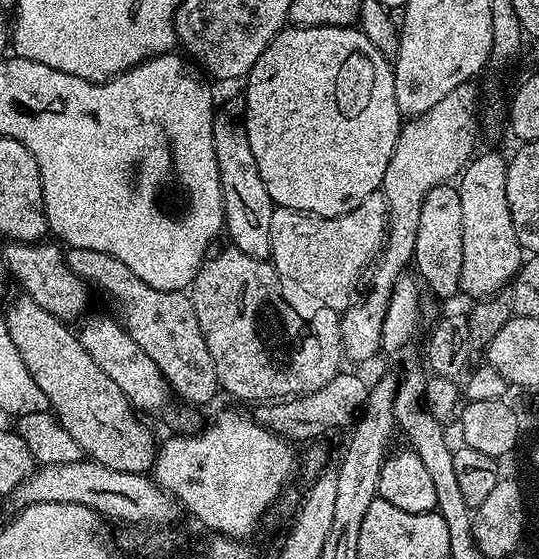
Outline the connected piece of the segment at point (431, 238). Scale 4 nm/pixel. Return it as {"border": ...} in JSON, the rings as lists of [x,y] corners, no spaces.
{"border":[[[452,183],[440,184],[427,194],[423,202],[423,210],[419,214],[419,234],[415,234],[415,250],[413,251],[412,267],[417,267],[416,275],[423,281],[424,287],[437,296],[458,295],[463,274],[463,205],[459,203],[459,194]]]}

